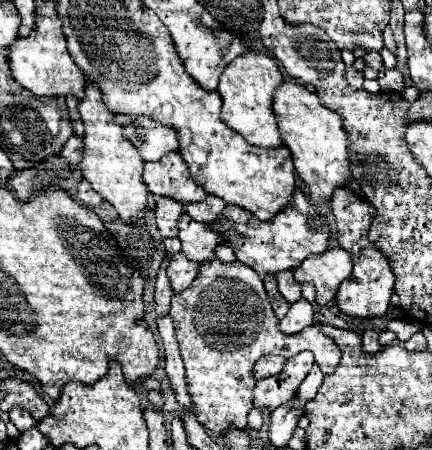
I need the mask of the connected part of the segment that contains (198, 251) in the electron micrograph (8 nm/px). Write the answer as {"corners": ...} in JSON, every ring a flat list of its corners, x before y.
{"corners":[[184,214,178,220,178,238,182,242,182,252,202,264,208,260,216,260,216,246,220,244,218,234,210,230,208,224,192,220,188,214]]}

